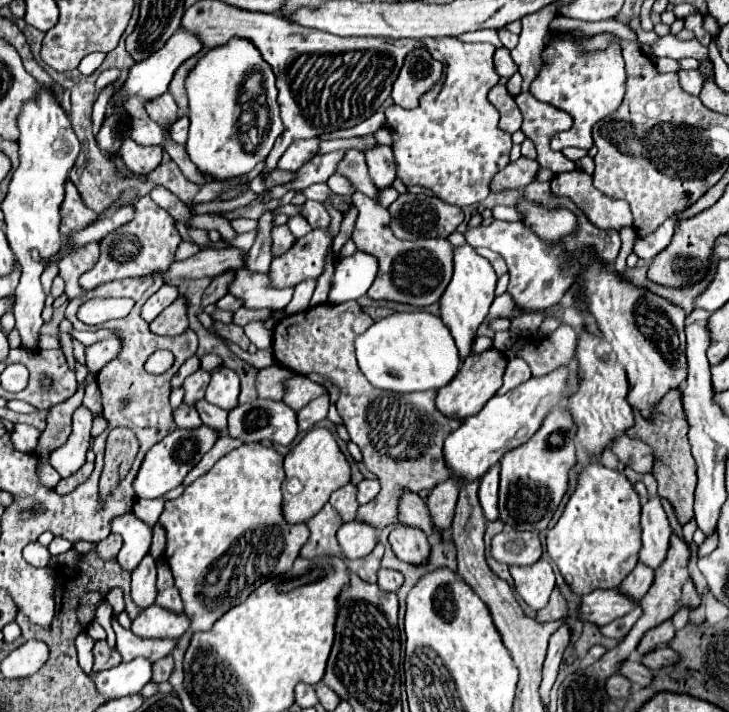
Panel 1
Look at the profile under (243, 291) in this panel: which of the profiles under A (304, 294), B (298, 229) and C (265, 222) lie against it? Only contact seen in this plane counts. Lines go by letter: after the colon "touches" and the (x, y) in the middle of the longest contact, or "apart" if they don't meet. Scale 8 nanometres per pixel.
A: touches (290, 300)
B: apart
C: touches (255, 271)

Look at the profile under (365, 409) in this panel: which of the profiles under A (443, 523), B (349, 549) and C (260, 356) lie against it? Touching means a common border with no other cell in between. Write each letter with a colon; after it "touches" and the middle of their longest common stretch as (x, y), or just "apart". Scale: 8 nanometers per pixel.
A: touches (440, 482)
B: touches (367, 522)
C: touches (273, 354)

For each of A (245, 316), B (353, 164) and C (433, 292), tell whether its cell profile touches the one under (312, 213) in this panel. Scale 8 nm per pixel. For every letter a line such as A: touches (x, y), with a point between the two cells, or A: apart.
A: apart
B: apart
C: apart

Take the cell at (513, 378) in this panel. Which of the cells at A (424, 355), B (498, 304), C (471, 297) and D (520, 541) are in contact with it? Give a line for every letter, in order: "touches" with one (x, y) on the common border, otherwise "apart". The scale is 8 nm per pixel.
A: apart
B: apart
C: apart
D: apart

